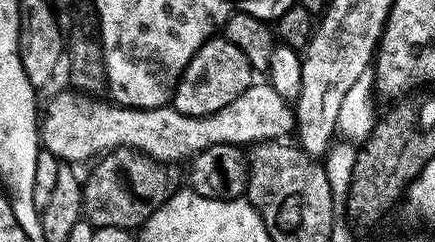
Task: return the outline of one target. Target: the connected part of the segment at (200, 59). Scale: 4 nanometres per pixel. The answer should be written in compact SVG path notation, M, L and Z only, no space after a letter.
M212 36L197 48L189 64L184 67L179 83L175 86L173 105L177 112L188 114L194 118L204 118L207 114L225 108L241 92L245 92L253 84L253 71L249 60L245 60L245 52L237 48L226 36Z

